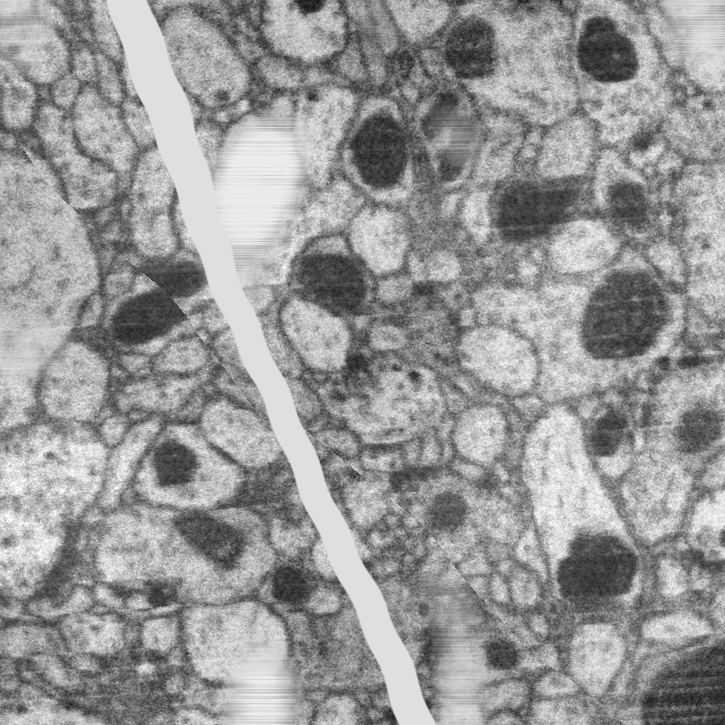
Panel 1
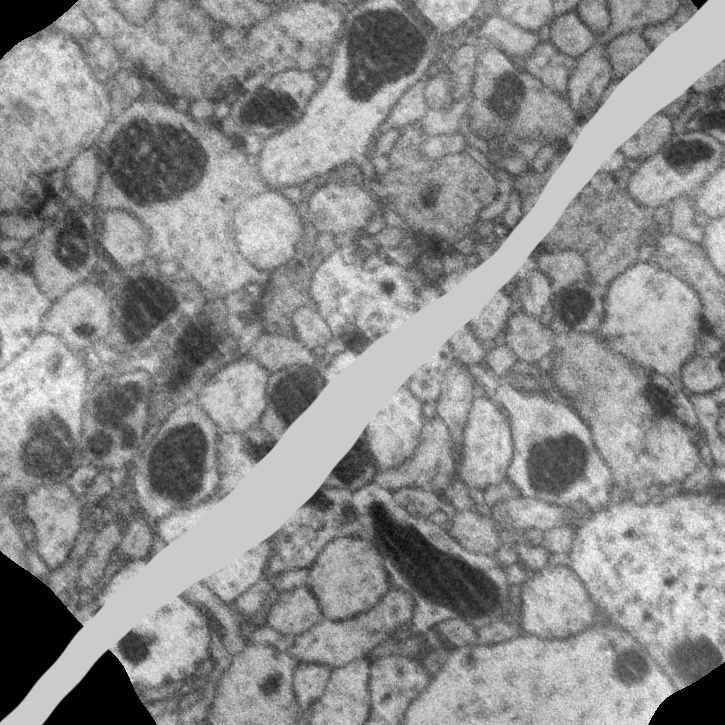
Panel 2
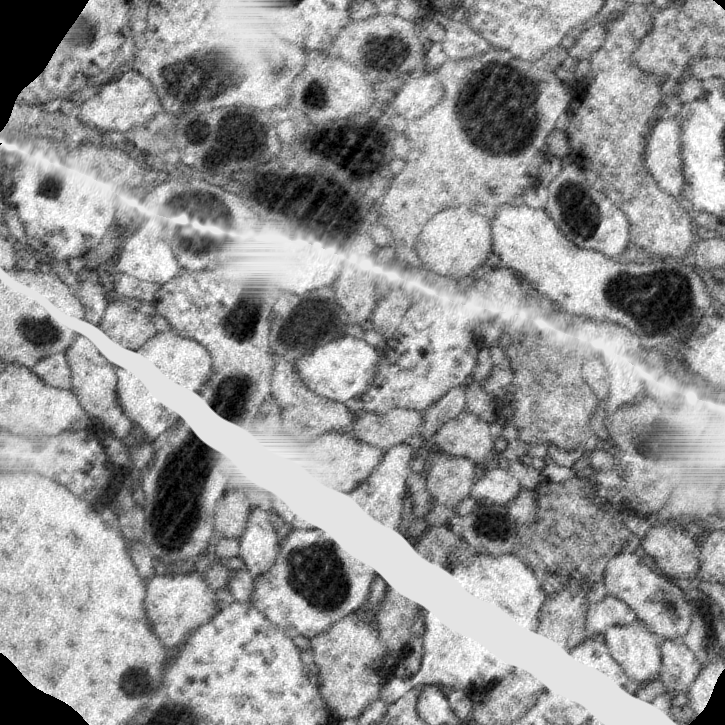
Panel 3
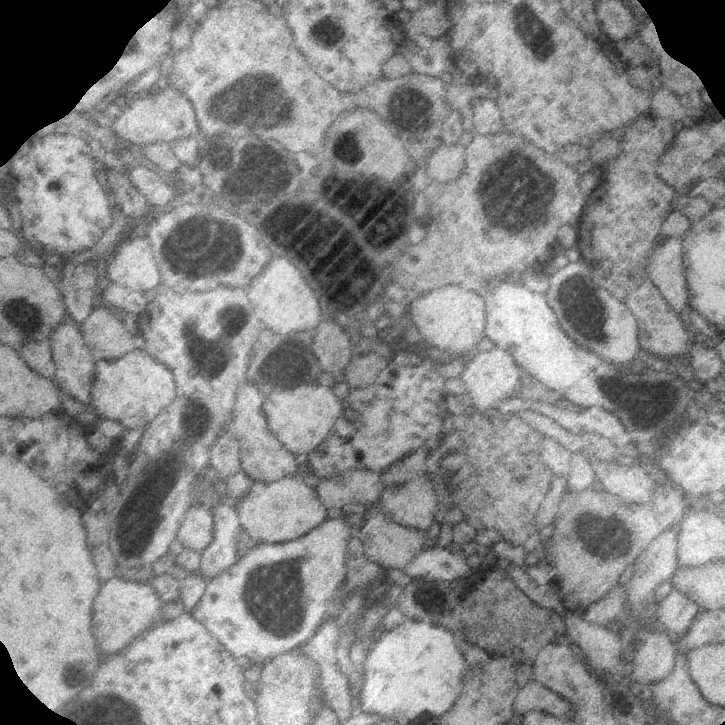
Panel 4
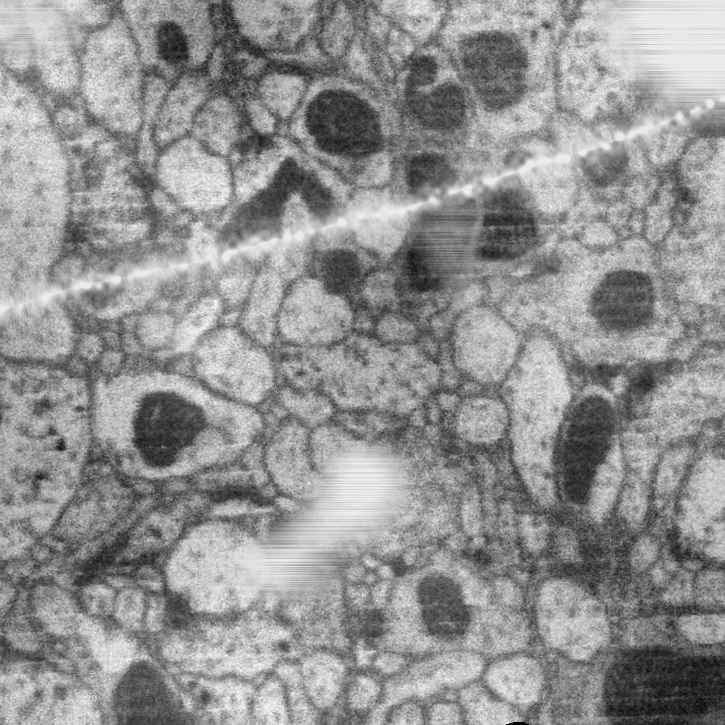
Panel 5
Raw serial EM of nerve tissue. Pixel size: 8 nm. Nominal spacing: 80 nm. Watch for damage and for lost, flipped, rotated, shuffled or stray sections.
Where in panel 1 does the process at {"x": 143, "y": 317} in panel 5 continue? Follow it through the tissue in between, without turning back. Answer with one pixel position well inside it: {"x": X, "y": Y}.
{"x": 183, "y": 357}

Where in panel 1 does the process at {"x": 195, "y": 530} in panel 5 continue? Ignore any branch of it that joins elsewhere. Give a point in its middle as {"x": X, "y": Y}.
{"x": 244, "y": 642}

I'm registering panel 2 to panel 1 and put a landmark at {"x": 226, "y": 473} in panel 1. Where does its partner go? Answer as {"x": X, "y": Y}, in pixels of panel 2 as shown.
{"x": 530, "y": 421}

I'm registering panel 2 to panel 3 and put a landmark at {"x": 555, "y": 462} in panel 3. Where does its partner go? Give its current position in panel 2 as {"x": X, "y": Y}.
{"x": 505, "y": 213}

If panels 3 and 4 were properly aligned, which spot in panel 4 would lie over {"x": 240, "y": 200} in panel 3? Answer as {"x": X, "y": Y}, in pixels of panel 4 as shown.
{"x": 261, "y": 235}

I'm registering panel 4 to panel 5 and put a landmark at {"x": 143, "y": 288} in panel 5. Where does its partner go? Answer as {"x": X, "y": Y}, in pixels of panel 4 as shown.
{"x": 159, "y": 516}

